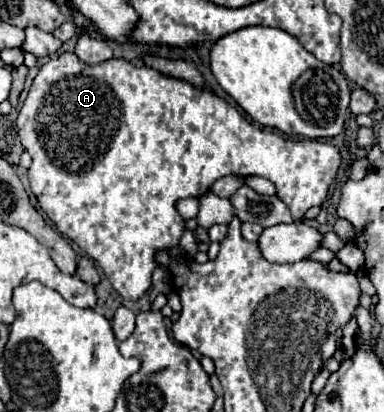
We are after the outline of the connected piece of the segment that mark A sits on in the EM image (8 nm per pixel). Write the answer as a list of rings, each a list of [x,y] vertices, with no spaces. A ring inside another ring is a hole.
[[[74,51],[52,57],[39,70],[22,103],[16,127],[22,147],[32,157],[28,179],[42,211],[62,235],[98,261],[114,289],[130,301],[140,299],[152,285],[154,253],[176,247],[184,233],[184,221],[176,211],[178,199],[202,197],[216,179],[230,173],[260,175],[276,185],[276,195],[300,221],[310,207],[324,203],[342,163],[342,155],[332,143],[290,139],[272,129],[258,129],[210,91],[200,91],[150,67],[136,67],[126,59],[88,65]]]

